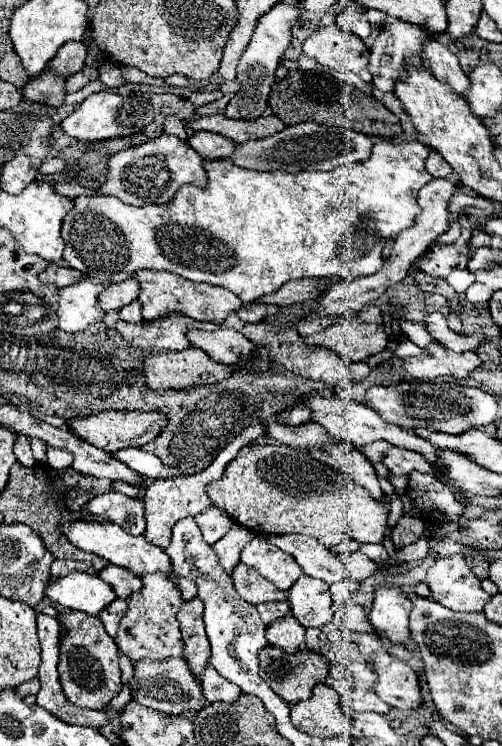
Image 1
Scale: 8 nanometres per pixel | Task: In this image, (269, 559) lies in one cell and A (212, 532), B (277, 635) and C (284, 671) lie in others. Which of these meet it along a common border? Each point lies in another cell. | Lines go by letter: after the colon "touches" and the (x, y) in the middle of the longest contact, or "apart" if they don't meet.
A: apart
B: apart
C: apart

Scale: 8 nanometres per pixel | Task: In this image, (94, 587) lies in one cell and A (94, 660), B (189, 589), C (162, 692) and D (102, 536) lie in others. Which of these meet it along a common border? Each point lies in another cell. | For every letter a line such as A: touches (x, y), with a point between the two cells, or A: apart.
A: touches (81, 611)
B: apart
C: apart
D: apart

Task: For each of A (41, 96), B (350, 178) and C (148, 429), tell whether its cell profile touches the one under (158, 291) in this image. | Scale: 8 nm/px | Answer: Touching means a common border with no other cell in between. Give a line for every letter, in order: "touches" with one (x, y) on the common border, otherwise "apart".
A: apart
B: touches (193, 280)
C: apart

